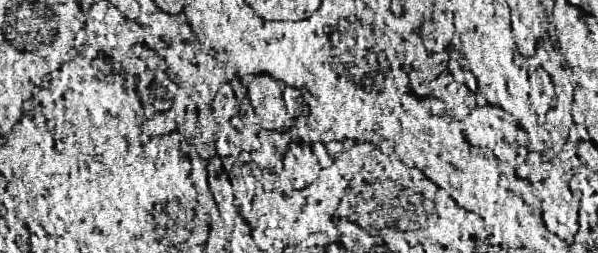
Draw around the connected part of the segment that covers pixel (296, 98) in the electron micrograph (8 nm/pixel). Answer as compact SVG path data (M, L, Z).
M285 83L285 103L291 115L301 115L305 109L303 93L295 85L289 85L289 83Z

